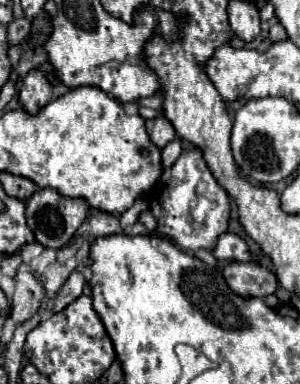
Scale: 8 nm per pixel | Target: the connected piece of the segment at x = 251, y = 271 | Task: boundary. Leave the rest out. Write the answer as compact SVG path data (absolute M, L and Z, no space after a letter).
M232 262L224 268L224 278L228 286L244 298L256 296L266 298L276 292L278 280L276 274L268 268L262 268L256 262Z

